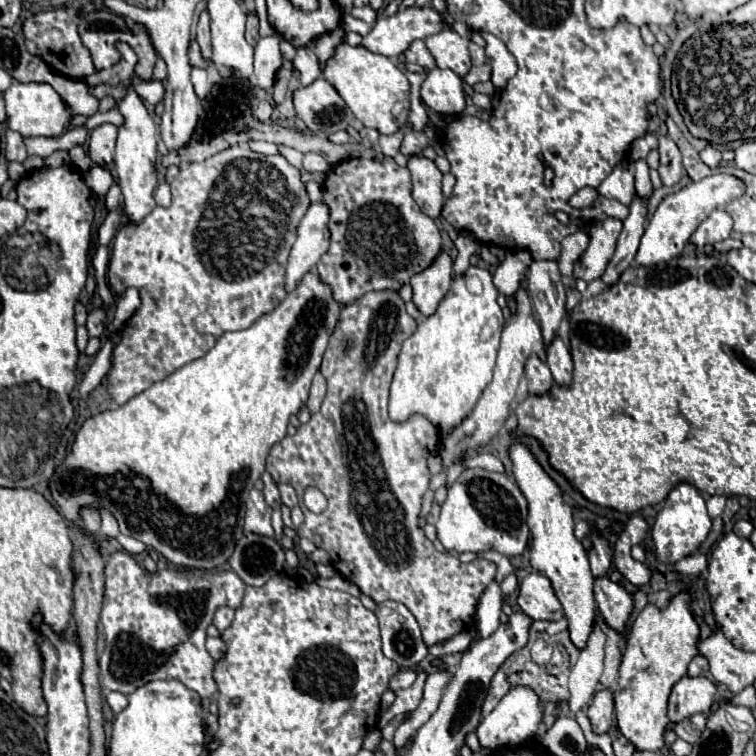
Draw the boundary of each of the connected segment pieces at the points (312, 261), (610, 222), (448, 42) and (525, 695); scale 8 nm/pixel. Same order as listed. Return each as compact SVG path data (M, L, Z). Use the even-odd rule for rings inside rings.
M323 202L311 204L303 216L297 232L297 240L289 254L285 272L285 290L293 292L301 278L315 268L319 258L329 248L329 208Z
M607 218L589 228L591 240L585 254L575 262L575 268L573 268L575 280L583 278L585 282L591 282L605 272L605 266L615 252L615 244L621 228L623 228L621 220L615 220L615 218Z
M441 30L429 38L425 38L425 46L433 54L435 62L439 68L449 68L461 78L469 72L471 68L471 56L467 48L469 40L461 38L453 30Z
M513 686L513 690L509 690L509 694L501 698L501 702L493 708L493 712L483 718L483 722L477 728L477 736L483 748L495 750L495 748L501 748L501 744L503 748L513 748L537 736L537 728L541 720L543 720L543 710L541 710L537 694L533 694L529 686Z

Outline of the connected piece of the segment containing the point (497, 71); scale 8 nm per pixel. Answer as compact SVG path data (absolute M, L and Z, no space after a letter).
M481 32L487 46L485 46L485 52L487 52L487 58L491 62L491 68L493 68L493 74L491 74L491 82L495 84L495 90L501 92L507 84L509 78L513 78L513 74L517 72L517 62L513 58L513 54L507 50L507 46L493 34L487 34L487 32Z

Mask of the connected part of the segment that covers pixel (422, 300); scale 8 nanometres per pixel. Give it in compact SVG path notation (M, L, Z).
M441 252L433 262L433 266L411 278L413 304L423 316L429 316L433 314L433 310L437 310L441 298L445 298L445 294L449 292L451 274L453 274L453 262L447 252Z

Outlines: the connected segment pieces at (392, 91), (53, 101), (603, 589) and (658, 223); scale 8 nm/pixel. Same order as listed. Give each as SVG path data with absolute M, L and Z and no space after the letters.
M341 44L335 52L335 56L327 62L323 76L331 82L331 86L341 94L341 98L347 102L347 106L351 108L351 112L355 114L357 120L363 122L363 126L367 128L375 128L379 134L395 134L403 124L407 124L407 114L409 114L409 104L407 104L407 96L409 96L409 80L405 76L403 70L399 70L387 56L381 54L373 54L369 50L365 50L363 46L349 46L349 44Z
M13 82L9 90L3 92L3 100L7 110L7 128L19 132L23 138L35 138L35 136L55 138L61 136L69 126L71 112L65 108L65 100L49 84Z
M607 576L595 578L593 592L595 592L597 608L607 620L607 624L613 630L621 632L633 610L633 598L629 596L629 592L623 586L611 582Z
M713 174L709 178L703 178L699 182L689 182L685 188L681 188L677 194L669 194L663 198L663 202L657 206L655 214L651 216L647 230L641 238L635 262L639 266L655 266L659 262L669 262L669 258L675 258L683 252L689 236L697 230L697 226L715 210L723 208L731 198L737 198L745 192L745 186L741 180L729 174Z

